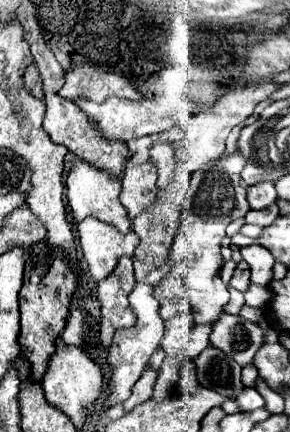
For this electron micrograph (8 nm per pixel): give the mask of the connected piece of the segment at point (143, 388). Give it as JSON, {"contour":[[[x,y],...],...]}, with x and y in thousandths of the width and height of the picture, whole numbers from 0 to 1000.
{"contour":[[[503,852],[503,861],[490,866],[490,875],[462,889],[448,921],[428,931],[428,954],[455,954],[483,931],[503,931],[524,912],[524,894],[538,884],[538,861]]]}

